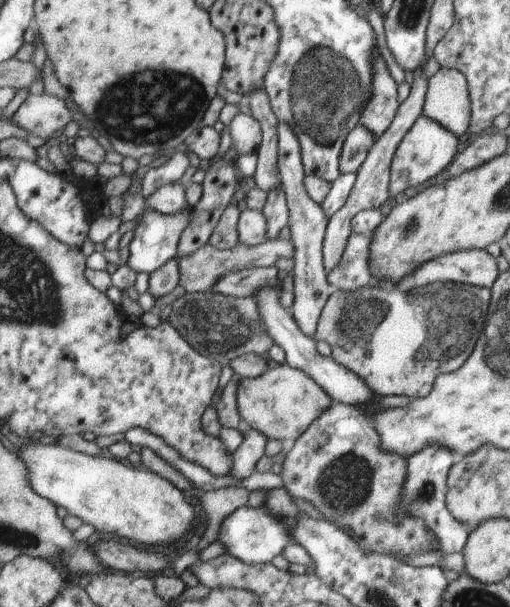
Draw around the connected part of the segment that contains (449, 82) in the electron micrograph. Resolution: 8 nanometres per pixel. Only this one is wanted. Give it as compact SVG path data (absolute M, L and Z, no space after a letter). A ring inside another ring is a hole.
M440 67L426 82L421 114L460 137L472 121L468 87L465 74Z

